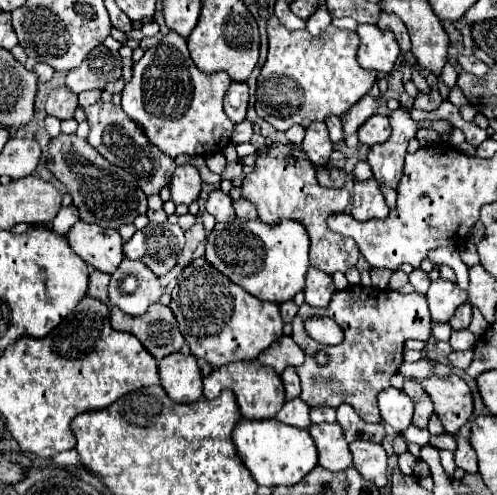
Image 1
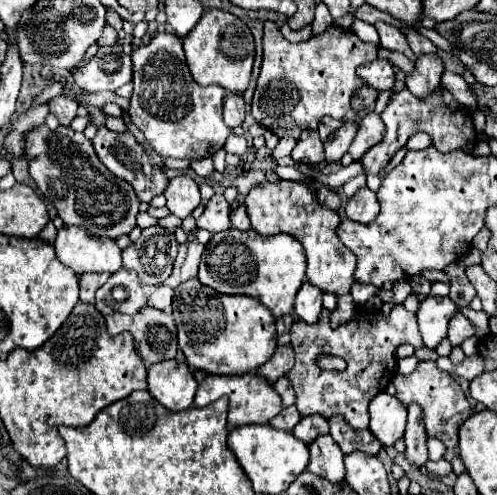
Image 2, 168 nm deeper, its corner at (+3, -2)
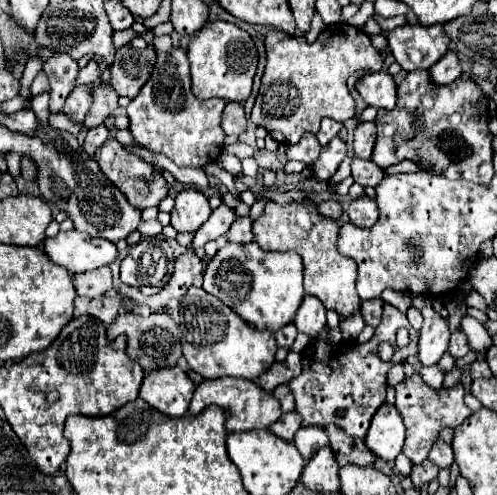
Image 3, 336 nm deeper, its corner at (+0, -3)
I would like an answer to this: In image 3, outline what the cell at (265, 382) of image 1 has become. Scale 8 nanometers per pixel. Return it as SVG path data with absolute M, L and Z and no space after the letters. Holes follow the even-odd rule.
M216 378L216 380L202 380L192 396L190 410L188 414L198 416L204 408L210 404L216 404L224 410L226 416L226 430L228 432L240 432L240 430L260 430L260 428L270 428L282 414L280 404L270 392L264 392L258 384L250 380L240 380L240 378Z

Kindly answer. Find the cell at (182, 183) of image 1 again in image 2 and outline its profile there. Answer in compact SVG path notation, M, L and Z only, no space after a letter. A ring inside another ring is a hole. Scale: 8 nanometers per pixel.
M177 175L169 181L167 189L165 189L165 197L167 197L167 209L185 219L191 215L191 211L199 205L201 197L199 197L199 185L189 177L189 175Z

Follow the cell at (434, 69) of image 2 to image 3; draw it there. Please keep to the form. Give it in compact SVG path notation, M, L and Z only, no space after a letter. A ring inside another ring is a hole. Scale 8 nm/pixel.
M454 50L446 52L446 56L430 68L430 76L432 76L434 84L450 84L456 78L460 78L462 68L460 68L460 60L458 60L456 52Z

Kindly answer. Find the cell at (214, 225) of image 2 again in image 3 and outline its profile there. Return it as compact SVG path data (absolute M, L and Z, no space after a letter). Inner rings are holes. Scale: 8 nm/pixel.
M222 204L220 208L216 208L216 210L210 214L210 218L196 230L194 240L192 240L192 250L202 248L206 242L218 240L220 236L224 236L224 234L230 230L230 226L232 226L234 220L236 220L236 214L234 214L234 210L228 208L226 204Z

